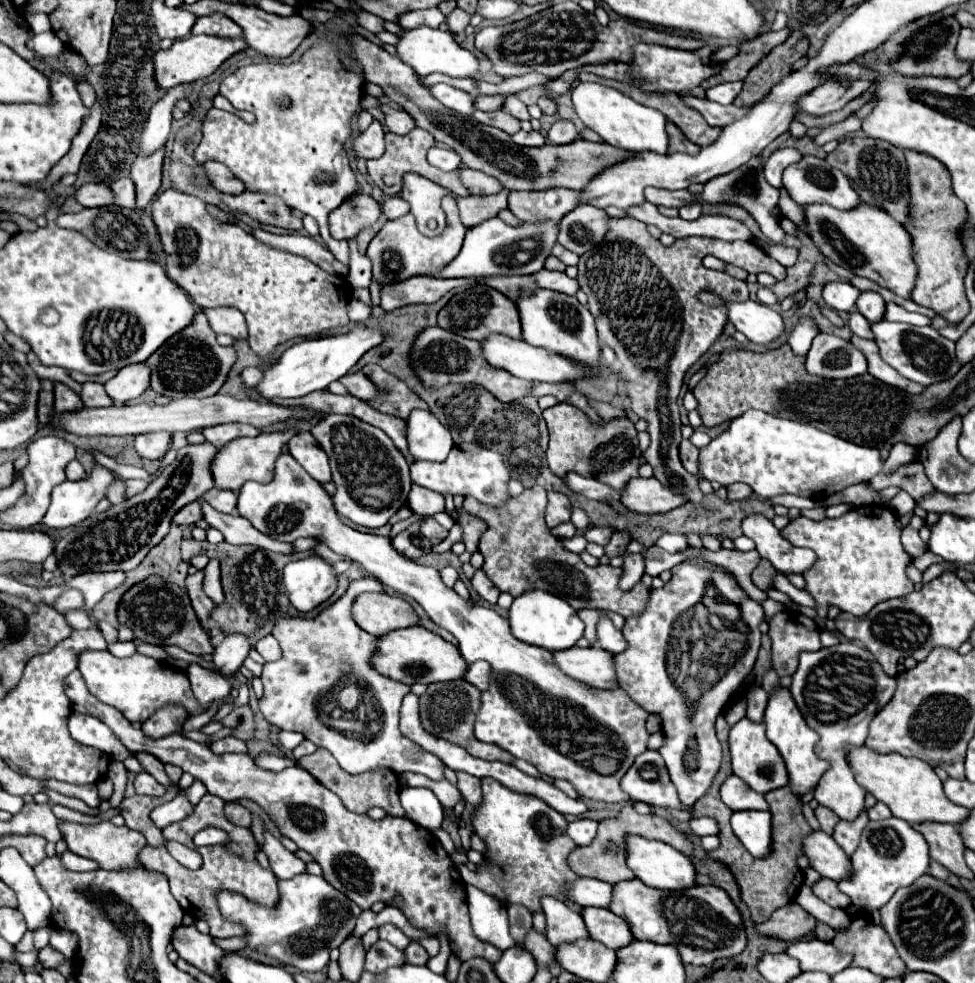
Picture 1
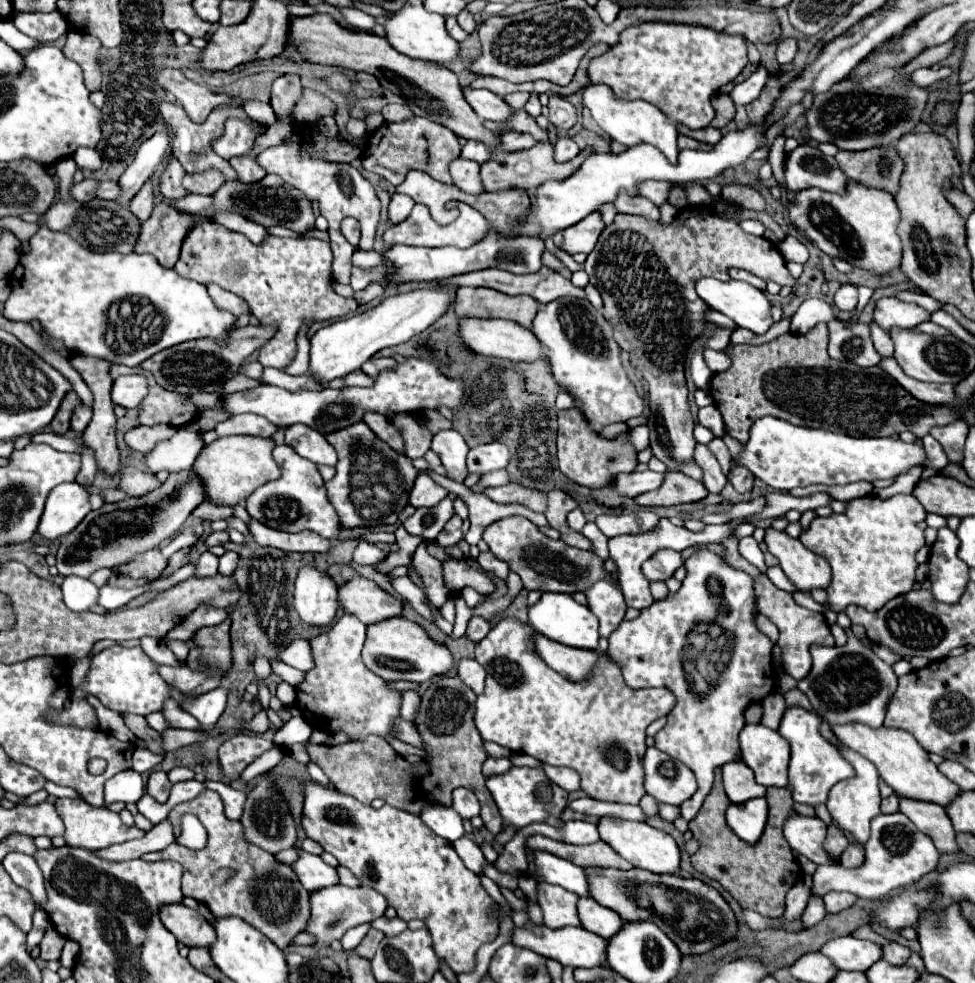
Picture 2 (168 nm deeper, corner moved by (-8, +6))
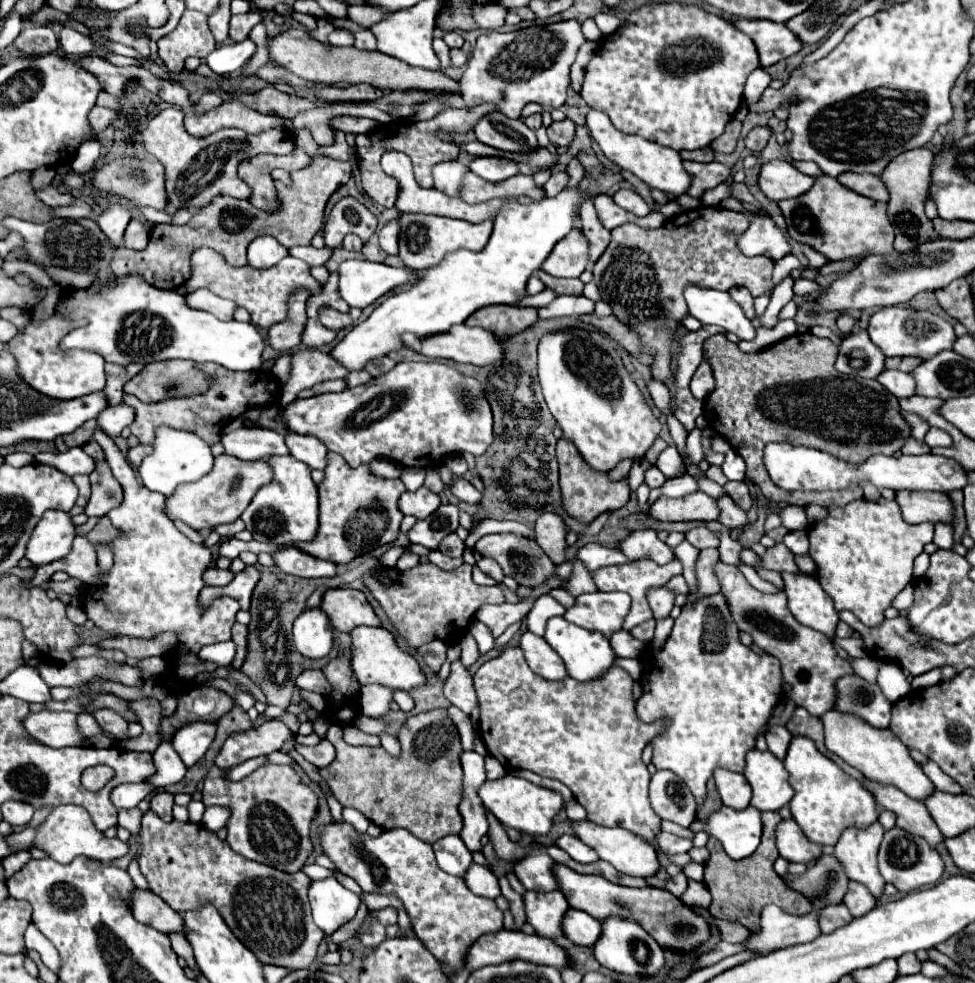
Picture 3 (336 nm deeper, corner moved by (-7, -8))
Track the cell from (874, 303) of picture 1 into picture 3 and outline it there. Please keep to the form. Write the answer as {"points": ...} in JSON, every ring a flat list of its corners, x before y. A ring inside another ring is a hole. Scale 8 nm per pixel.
{"points":[[903,307,879,309,871,317,867,331,871,341,881,349,885,357,917,357,921,361,927,361,941,351,953,349,953,343,957,339,953,325,947,319,933,315,929,311,913,311]]}

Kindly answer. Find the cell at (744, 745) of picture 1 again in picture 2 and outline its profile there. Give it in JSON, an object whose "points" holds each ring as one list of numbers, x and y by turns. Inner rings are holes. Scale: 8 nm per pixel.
{"points":[[762,723,744,725,740,731,742,761,754,771,754,777,764,787,788,785,788,761,790,745,774,729]]}

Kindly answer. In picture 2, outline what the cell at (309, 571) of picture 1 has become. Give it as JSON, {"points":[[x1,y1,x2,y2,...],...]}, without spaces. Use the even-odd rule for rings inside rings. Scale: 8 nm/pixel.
{"points":[[302,565,294,585,294,607,302,621,328,625,338,609,338,583,314,565]]}

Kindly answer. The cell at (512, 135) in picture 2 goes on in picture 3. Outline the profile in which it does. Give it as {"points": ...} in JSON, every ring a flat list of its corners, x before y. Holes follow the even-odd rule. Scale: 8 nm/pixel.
{"points":[[477,157,471,161,469,169,491,183,499,183,517,175,517,165,501,157]]}

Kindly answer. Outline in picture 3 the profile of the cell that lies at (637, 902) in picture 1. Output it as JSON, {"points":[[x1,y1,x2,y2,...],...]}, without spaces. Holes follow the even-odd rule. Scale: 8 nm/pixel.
{"points":[[555,863,553,875,559,883,559,891,565,895,569,907,575,907,579,911,589,913,597,921,603,921,611,915,623,915,631,919,639,919,639,925,665,949,673,949,679,953,691,953,699,943,709,939,709,925,703,917,699,917,693,909,685,907,677,897,673,897,665,889,655,887,643,887,643,889,631,889,623,885,615,885,603,877,597,875,581,875,573,869]]}

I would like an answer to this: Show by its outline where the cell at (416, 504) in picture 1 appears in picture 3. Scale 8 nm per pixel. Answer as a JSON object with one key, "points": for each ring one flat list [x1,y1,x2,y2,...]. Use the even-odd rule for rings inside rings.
{"points":[[419,487,415,493,405,491,399,497,399,511,403,515,413,515,417,519,429,517,439,505,441,505,439,495,433,493,433,491,429,491,427,487]]}

